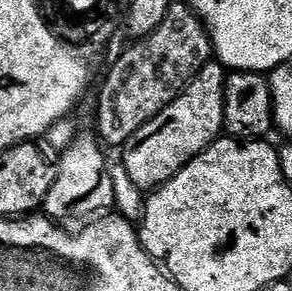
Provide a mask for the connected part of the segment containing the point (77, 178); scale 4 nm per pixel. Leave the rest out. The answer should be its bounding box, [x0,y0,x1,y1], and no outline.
[41,133,114,224]

